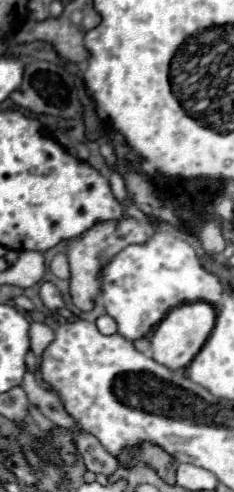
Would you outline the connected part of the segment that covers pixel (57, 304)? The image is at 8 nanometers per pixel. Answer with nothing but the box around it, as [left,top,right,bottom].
[40,282,64,312]

